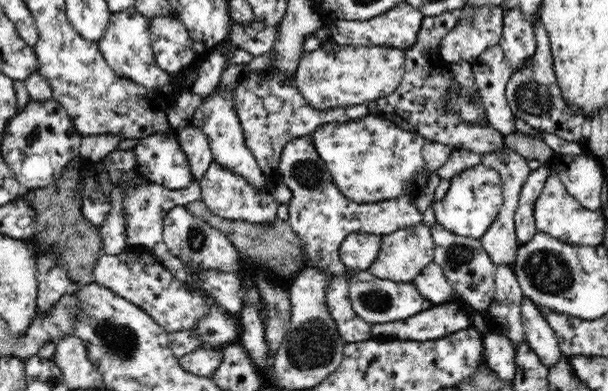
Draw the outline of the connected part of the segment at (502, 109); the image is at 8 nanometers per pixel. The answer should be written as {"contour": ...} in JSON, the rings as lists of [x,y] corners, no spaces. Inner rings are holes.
{"contour":[[[500,45],[489,47],[472,61],[476,88],[483,102],[490,125],[507,136],[516,131],[514,112],[506,98],[508,79],[513,70]]]}

